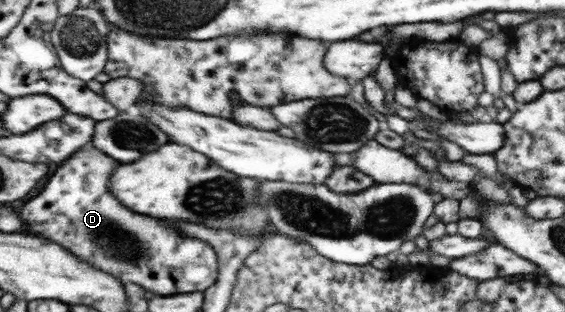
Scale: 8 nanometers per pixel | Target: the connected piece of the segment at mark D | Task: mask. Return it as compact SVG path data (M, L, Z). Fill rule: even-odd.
M80 151L70 161L62 163L58 167L50 184L34 201L30 201L22 209L22 217L34 225L34 235L58 241L60 245L66 245L68 249L74 249L80 257L86 257L88 261L98 269L106 269L108 273L114 273L116 277L122 277L122 281L138 283L138 285L154 291L158 295L178 295L178 293L192 293L192 291L204 291L208 289L216 277L218 277L218 259L214 249L198 239L182 237L176 229L170 229L172 225L164 219L146 217L142 213L136 213L120 203L120 199L110 193L110 177L122 163L114 157L106 155L104 151Z

